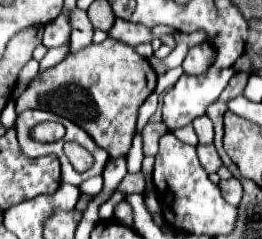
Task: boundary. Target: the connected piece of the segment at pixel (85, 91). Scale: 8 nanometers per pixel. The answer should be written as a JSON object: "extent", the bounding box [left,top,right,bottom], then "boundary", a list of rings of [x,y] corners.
{"extent":[16,38,156,158],"boundary":[[[106,38],[102,44],[90,44],[80,52],[68,54],[60,64],[44,70],[18,96],[16,114],[38,108],[60,114],[82,126],[90,138],[104,148],[110,158],[126,156],[136,134],[140,104],[154,92],[156,72],[150,62],[134,52],[132,46]]]}

